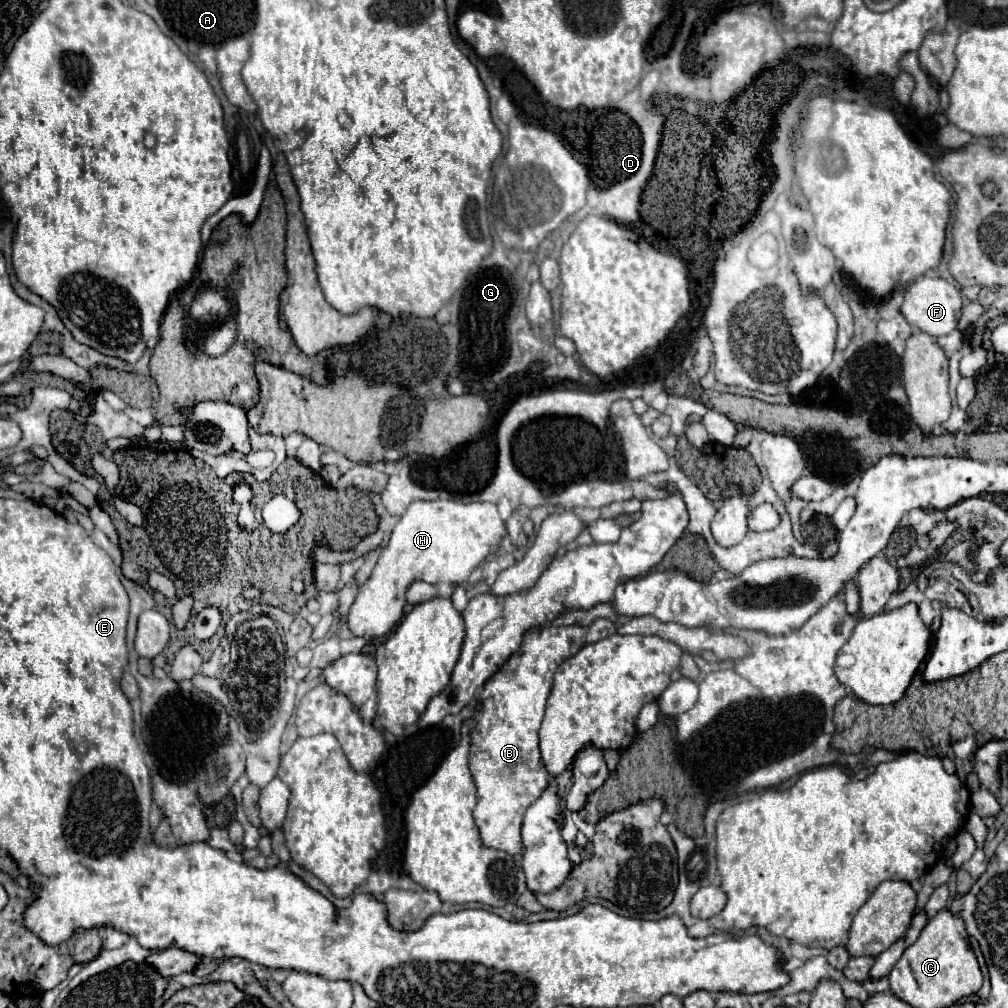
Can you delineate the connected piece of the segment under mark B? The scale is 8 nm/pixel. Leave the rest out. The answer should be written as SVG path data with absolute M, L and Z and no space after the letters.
M596 618L588 626L542 626L528 630L516 654L482 690L482 712L476 726L470 730L470 772L478 790L474 820L480 830L482 844L508 854L524 850L520 826L526 808L550 784L540 748L538 730L544 718L544 706L552 688L552 678L560 662L576 654L582 646L598 642L616 632L616 626L606 618Z

